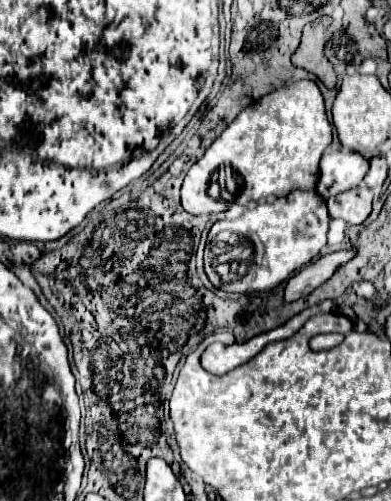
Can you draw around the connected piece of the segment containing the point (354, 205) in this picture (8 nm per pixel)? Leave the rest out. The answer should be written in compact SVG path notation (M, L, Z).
M359 185L357 189L349 189L349 193L341 193L341 197L329 199L327 207L331 217L339 217L351 225L359 225L369 217L371 201L373 201L371 189Z

